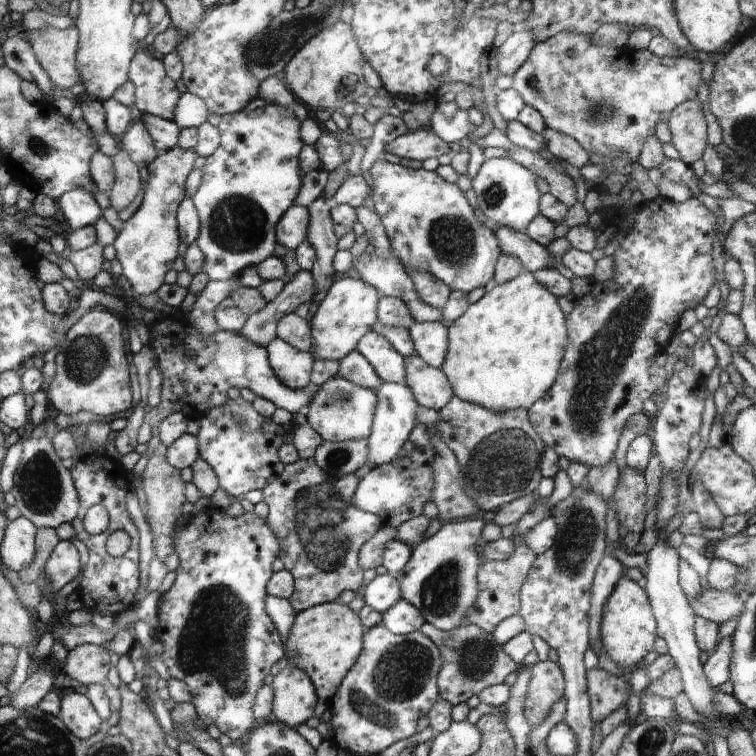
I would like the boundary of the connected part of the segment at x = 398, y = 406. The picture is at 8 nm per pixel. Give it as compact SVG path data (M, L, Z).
M382 382L375 391L378 396L378 405L375 407L374 422L371 427L369 440L368 464L378 467L385 463L395 461L400 450L408 442L412 430L415 428L417 408L419 406L415 395L408 386L394 382Z

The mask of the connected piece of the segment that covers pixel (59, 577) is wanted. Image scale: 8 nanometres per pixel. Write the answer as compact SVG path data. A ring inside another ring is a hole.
M62 540L47 565L47 574L53 583L51 592L56 595L66 584L84 571L80 562L80 550L70 540Z

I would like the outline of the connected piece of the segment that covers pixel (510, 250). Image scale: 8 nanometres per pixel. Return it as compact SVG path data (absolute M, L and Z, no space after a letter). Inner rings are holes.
M502 226L496 227L496 235L504 253L515 255L520 259L523 270L534 273L542 268L553 268L554 258L548 251L548 247L532 241L526 232L512 231L510 228Z

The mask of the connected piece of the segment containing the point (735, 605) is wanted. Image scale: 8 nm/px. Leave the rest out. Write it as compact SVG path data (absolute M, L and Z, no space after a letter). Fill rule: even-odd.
M703 589L699 596L689 602L698 617L713 621L719 626L731 619L738 619L745 610L746 598L736 591Z

